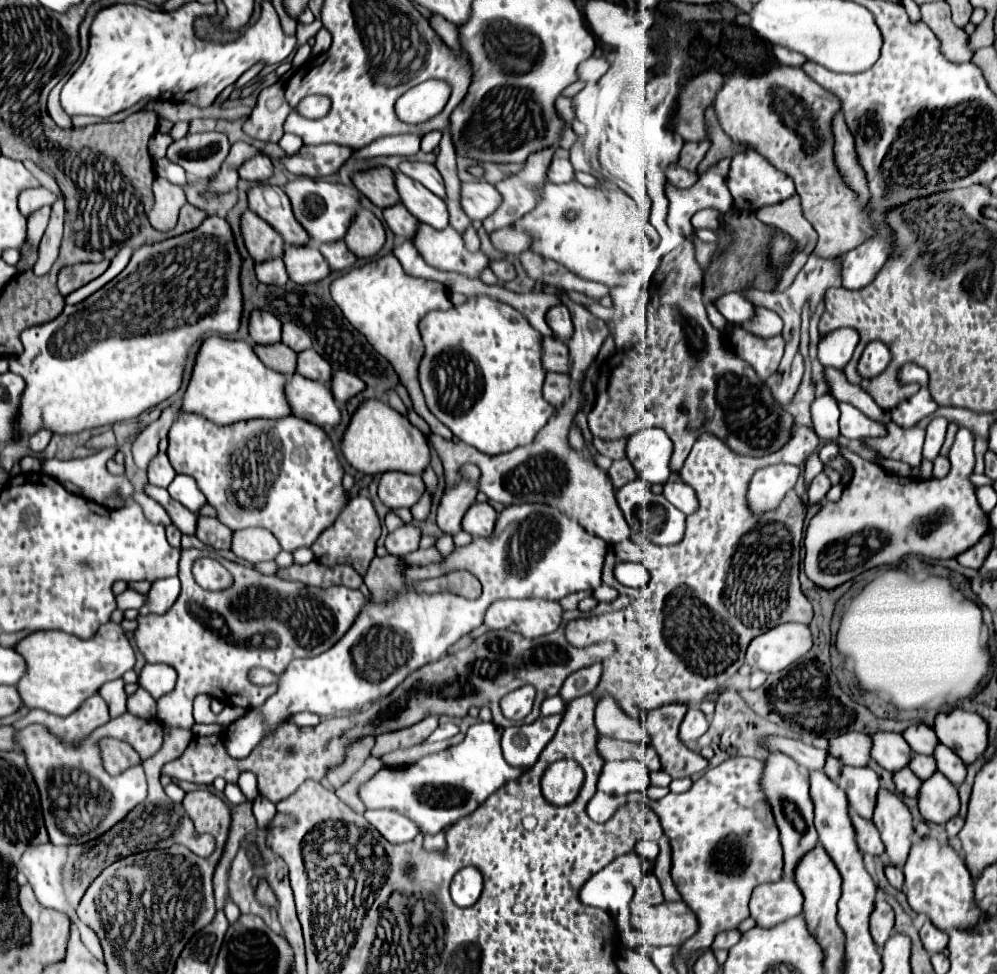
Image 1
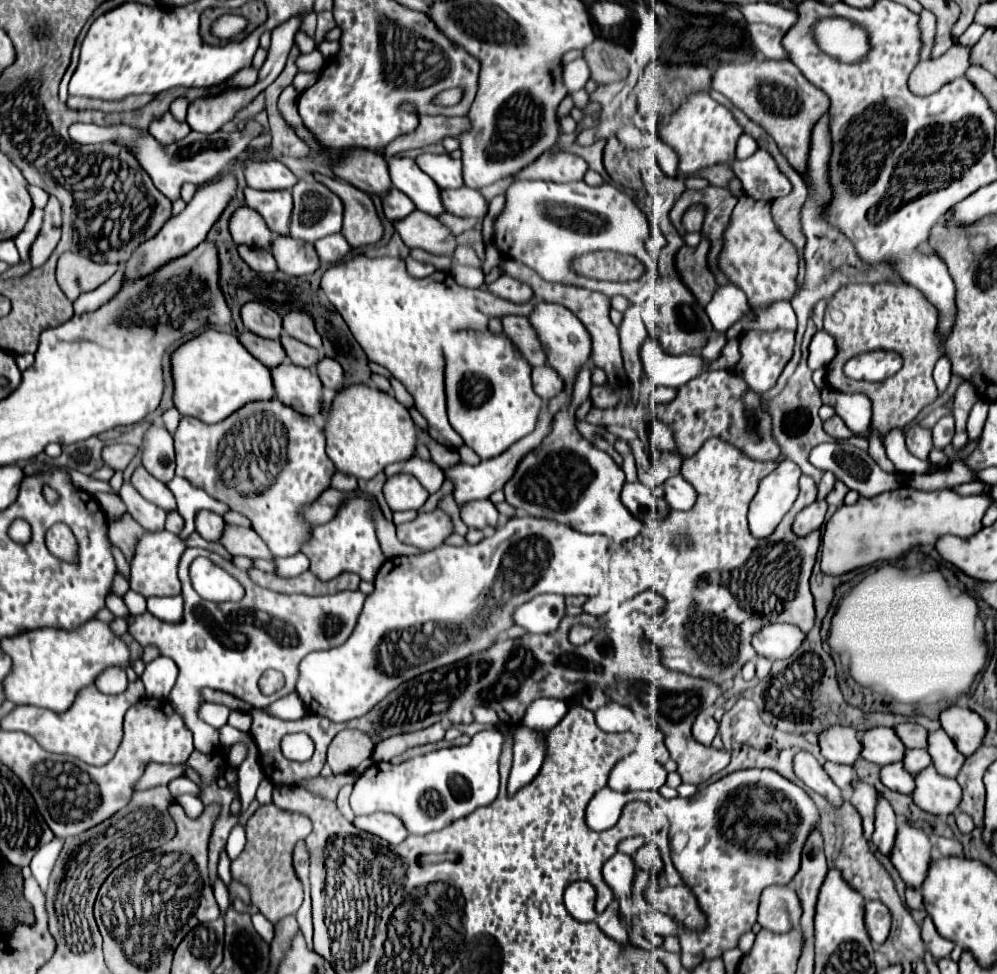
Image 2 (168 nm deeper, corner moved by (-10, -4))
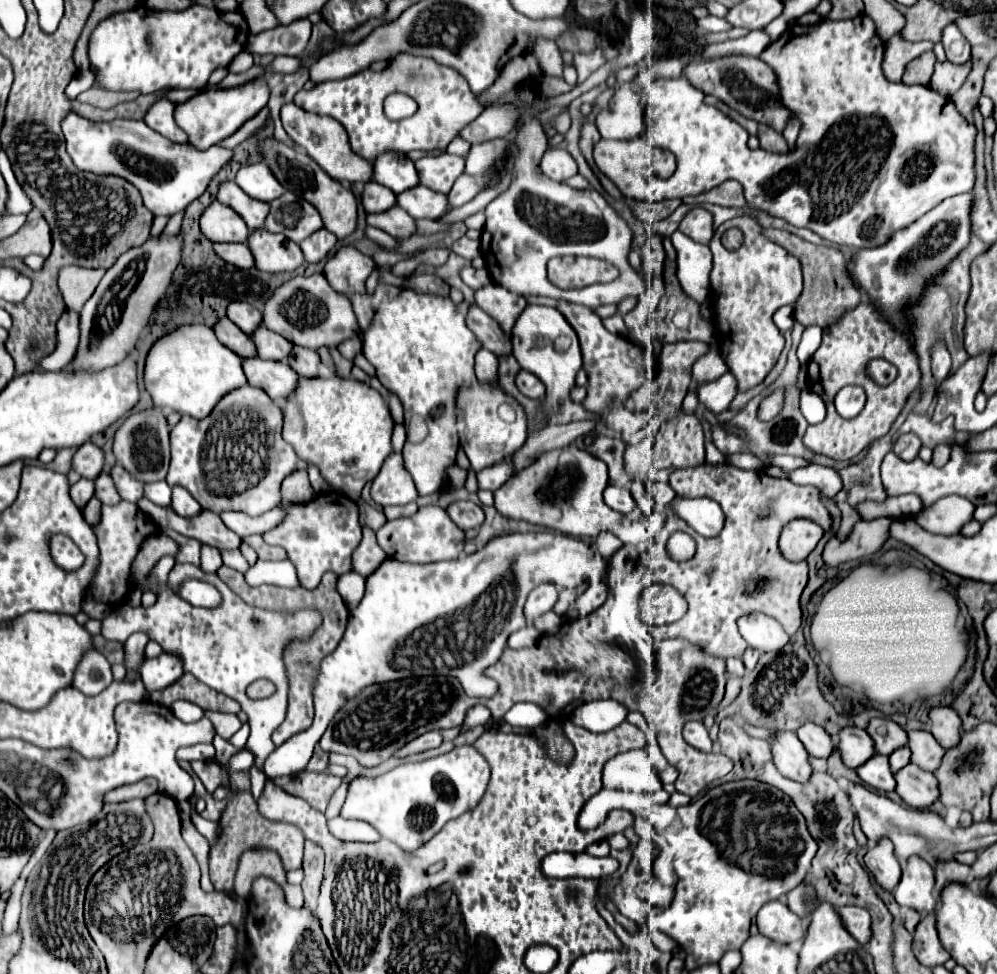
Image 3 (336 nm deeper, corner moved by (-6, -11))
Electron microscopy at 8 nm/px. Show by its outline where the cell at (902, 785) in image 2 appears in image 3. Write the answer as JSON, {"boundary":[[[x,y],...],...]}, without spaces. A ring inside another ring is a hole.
{"boundary":[[[874,754],[870,760],[866,760],[862,766],[858,766],[856,774],[860,780],[876,790],[892,792],[894,790],[894,774],[890,772],[888,758],[882,754]]]}

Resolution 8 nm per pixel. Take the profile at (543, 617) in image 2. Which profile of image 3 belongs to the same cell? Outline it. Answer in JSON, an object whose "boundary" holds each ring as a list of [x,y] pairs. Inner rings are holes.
{"boundary":[[[544,582],[544,584],[536,586],[528,594],[528,600],[526,600],[526,606],[524,606],[526,618],[534,620],[536,616],[552,610],[552,606],[556,604],[556,600],[558,600],[558,588],[552,582]]]}

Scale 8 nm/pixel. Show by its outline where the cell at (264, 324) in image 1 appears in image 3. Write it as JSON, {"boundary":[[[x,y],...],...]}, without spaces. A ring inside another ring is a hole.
{"boundary":[[[230,302],[226,308],[226,316],[246,334],[254,332],[254,328],[258,328],[262,322],[262,314],[246,302]]]}

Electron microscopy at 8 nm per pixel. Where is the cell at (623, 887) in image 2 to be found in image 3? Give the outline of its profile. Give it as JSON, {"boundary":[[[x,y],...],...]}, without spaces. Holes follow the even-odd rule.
{"boundary":[[[552,852],[540,862],[542,874],[548,878],[604,878],[618,870],[616,858],[594,858],[588,854],[570,854],[570,852]]]}

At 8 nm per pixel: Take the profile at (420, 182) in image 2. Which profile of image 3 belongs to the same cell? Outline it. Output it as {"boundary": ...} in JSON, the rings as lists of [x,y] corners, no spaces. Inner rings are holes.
{"boundary":[[[384,152],[382,156],[374,158],[372,170],[374,170],[374,180],[390,188],[394,194],[418,186],[418,174],[414,162],[406,154]]]}

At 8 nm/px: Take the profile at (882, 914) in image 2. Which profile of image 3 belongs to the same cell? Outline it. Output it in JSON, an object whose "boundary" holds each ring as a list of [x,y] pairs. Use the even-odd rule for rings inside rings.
{"boundary":[[[840,906],[836,908],[836,914],[852,938],[856,938],[860,944],[866,944],[866,940],[870,940],[870,914],[864,908]]]}

